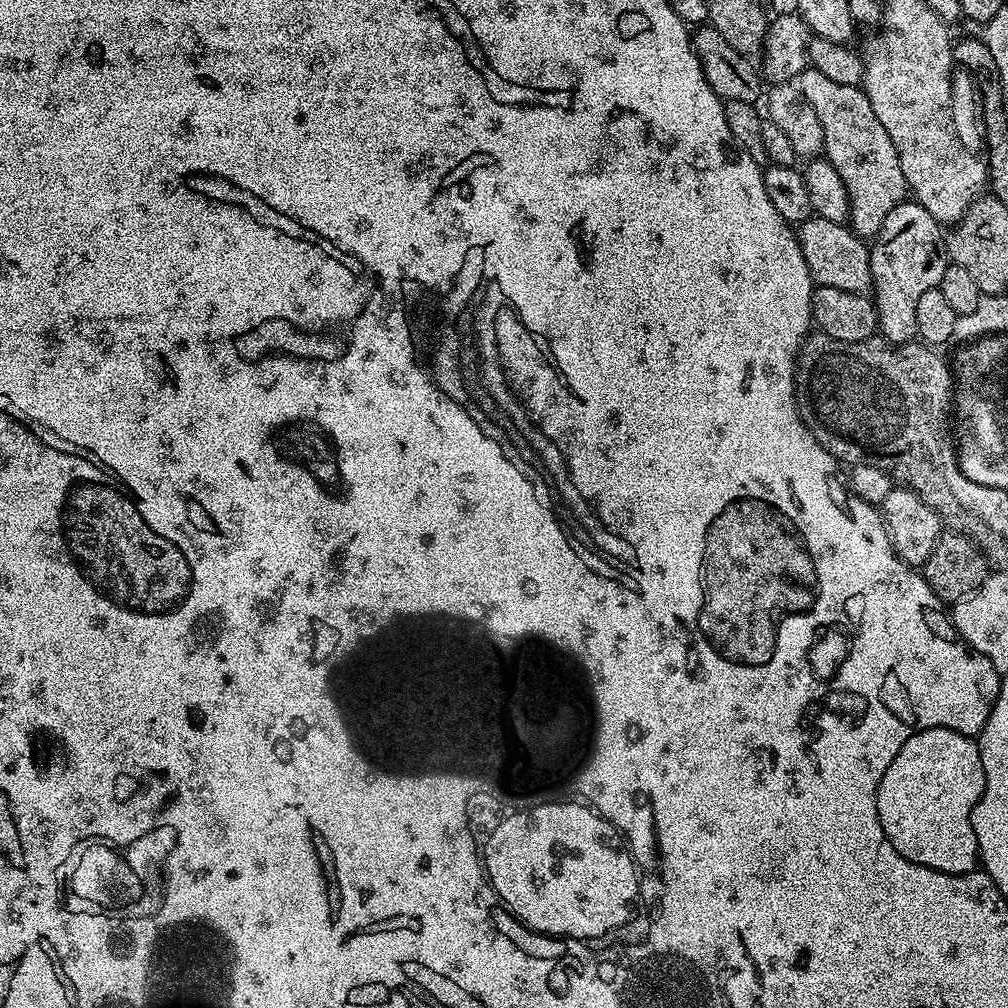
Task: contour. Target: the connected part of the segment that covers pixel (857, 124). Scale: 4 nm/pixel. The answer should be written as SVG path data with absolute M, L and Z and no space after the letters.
M811 66L800 73L798 87L806 102L814 106L818 122L822 122L823 155L834 166L834 170L838 170L846 186L846 194L850 198L848 219L852 231L861 238L876 237L890 210L905 203L909 191L902 174L898 150L894 150L890 134L886 134L882 122L878 122L878 114L874 114L874 106L870 106L863 87L833 82L826 78L826 74L822 74L822 70Z

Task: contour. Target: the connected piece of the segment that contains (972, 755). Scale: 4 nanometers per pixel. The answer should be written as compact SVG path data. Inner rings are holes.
M932 727L915 732L903 743L882 776L875 806L887 838L904 858L944 873L968 873L975 871L979 863L972 816L984 790L985 771L982 769L979 743L954 728Z

